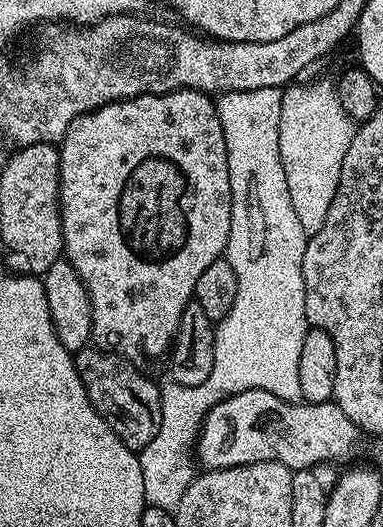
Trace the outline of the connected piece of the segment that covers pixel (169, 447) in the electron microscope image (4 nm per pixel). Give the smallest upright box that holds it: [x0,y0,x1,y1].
[138,87,308,510]

